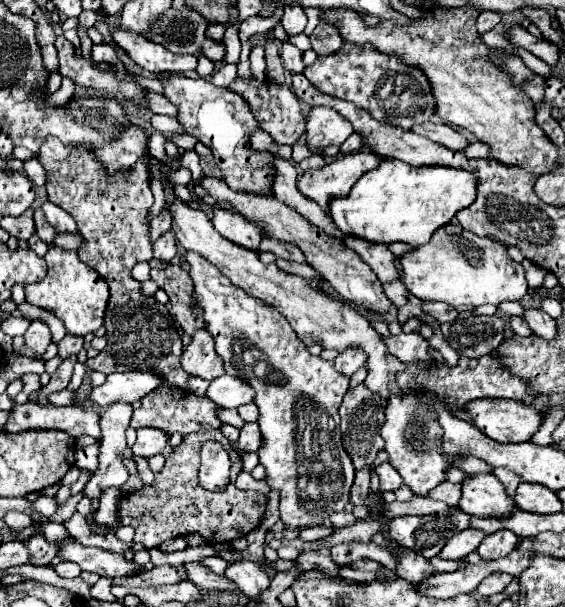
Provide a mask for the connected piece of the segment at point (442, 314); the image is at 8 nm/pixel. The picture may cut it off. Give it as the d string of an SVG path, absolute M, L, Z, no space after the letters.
M424 302L424 304L422 304L422 310L424 310L428 316L432 316L436 322L440 322L440 324L452 322L452 320L456 320L456 316L458 316L456 308L452 308L450 304L428 304L428 302Z

